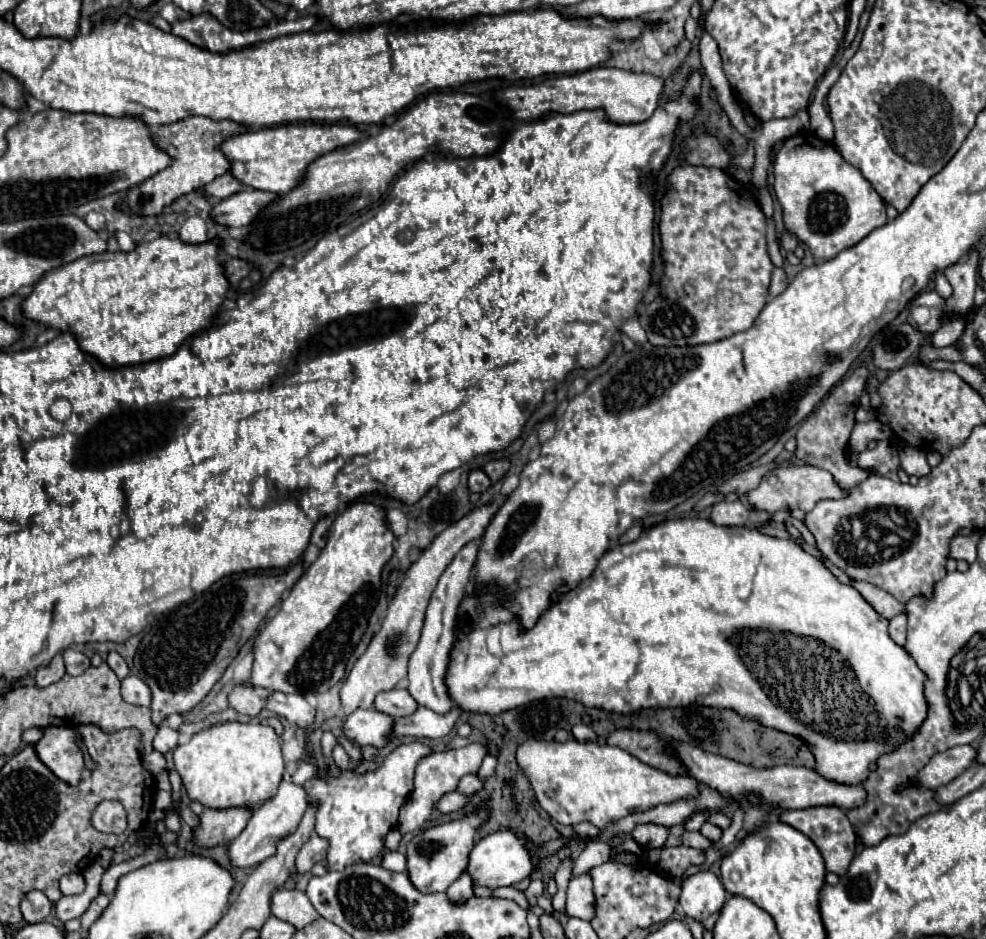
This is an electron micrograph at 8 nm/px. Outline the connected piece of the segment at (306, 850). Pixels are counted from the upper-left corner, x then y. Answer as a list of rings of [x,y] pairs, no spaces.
[[[312,835],[300,849],[298,857],[296,857],[296,873],[306,873],[312,869],[314,863],[322,861],[326,857],[326,851],[328,851],[328,843],[326,839],[318,837],[318,835]]]

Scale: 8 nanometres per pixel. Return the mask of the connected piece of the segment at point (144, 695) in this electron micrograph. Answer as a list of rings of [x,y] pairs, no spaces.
[[[128,675],[126,679],[122,679],[122,699],[124,699],[126,703],[132,703],[132,705],[150,707],[152,693],[150,693],[148,685],[146,685],[140,677]]]

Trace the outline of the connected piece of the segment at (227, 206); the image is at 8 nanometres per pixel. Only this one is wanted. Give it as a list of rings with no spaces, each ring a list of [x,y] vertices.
[[[242,189],[228,199],[222,199],[210,211],[210,217],[226,227],[240,227],[252,223],[252,219],[270,205],[278,195],[258,189]]]

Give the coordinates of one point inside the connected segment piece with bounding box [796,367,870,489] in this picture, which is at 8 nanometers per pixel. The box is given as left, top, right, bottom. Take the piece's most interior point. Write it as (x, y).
(822, 439)

